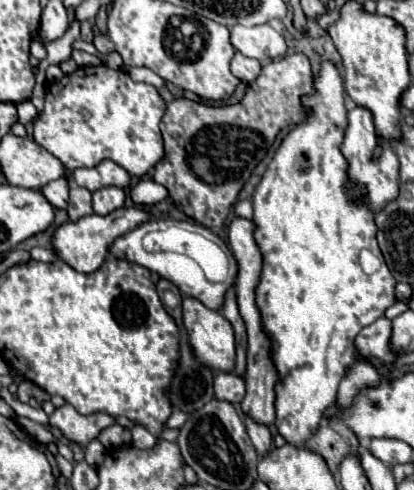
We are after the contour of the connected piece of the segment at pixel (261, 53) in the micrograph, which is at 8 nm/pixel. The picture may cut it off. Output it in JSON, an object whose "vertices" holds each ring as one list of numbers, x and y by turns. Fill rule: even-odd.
{"vertices":[[235,24,231,28,231,44,243,56,249,56,255,60,277,58,277,56,283,56,287,50,283,36,277,30,273,30,269,24,251,26,251,28]]}

